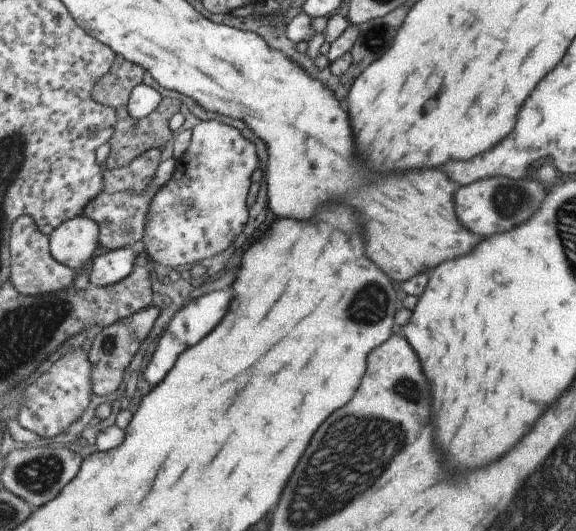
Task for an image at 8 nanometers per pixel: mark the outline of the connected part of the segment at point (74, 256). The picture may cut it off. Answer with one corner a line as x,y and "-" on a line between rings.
84,214
64,222
52,232
49,238
51,240
51,253
56,257
56,260
72,267
77,272
80,272
84,266
89,267
96,254
102,250
99,222

